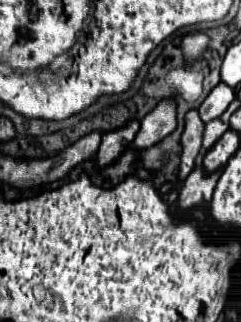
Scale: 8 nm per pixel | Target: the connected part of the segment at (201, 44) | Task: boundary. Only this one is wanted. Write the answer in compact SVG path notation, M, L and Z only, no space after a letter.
M188 34L182 38L182 52L184 52L184 60L186 64L192 64L196 62L206 50L208 50L208 44L210 44L210 36L208 34Z

